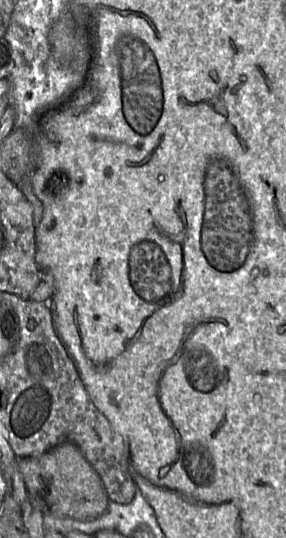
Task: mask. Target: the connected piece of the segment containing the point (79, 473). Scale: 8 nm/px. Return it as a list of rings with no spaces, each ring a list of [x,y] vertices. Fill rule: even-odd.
[[[61,443],[41,455],[17,458],[17,466],[26,485],[28,500],[43,514],[87,520],[101,515],[108,507],[110,500],[99,474],[73,443]]]

